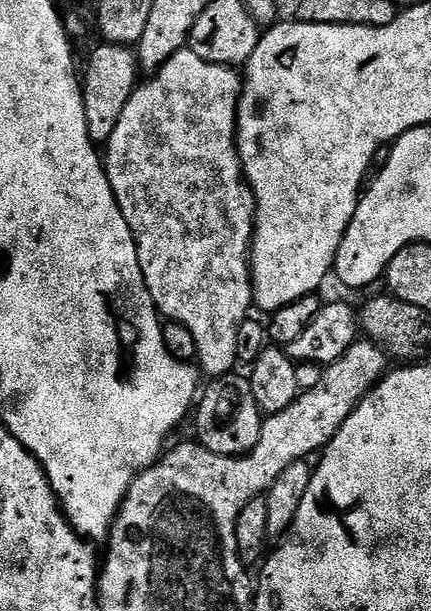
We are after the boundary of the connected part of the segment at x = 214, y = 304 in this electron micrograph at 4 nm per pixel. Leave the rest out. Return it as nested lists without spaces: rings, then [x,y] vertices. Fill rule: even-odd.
[[[183,49],[176,52],[147,79],[150,79],[147,83],[145,80],[135,87],[128,105],[124,105],[124,114],[120,116],[116,130],[104,144],[106,176],[124,213],[124,221],[128,221],[128,229],[132,229],[132,237],[138,246],[142,276],[148,285],[148,293],[152,293],[152,301],[158,308],[159,316],[165,317],[169,322],[186,326],[191,331],[196,343],[196,363],[203,376],[228,375],[235,370],[238,363],[236,332],[251,314],[254,301],[254,283],[250,279],[250,245],[254,241],[254,194],[242,173],[242,162],[238,156],[238,98],[242,95],[243,76],[235,68],[209,63],[204,61],[204,57],[196,57],[196,53]]]

